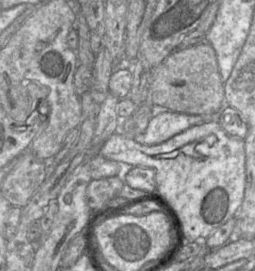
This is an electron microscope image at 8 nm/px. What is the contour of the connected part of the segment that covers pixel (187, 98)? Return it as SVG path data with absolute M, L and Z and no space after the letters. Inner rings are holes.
M207 41L183 50L174 50L150 75L151 101L171 112L189 115L216 113L226 105L224 84L218 68L215 50Z

